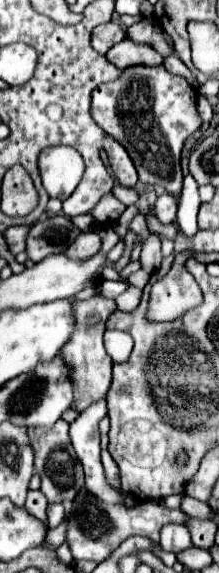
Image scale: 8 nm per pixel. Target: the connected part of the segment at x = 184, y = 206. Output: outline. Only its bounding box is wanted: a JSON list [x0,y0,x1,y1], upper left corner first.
[179,175,201,221]

